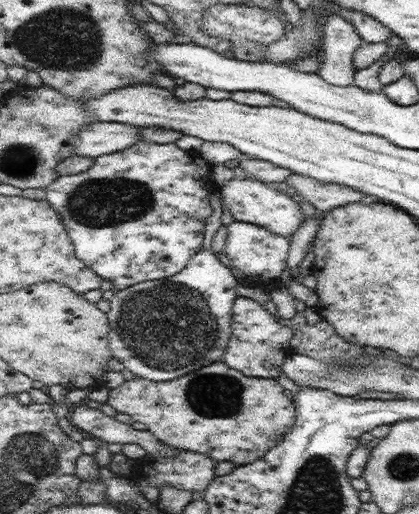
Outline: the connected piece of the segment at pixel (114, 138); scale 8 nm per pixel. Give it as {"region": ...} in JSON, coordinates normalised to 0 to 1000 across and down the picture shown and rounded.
{"region":[[[224,235],[220,243],[200,247],[186,263],[186,302],[200,305],[243,305],[272,294],[291,294],[315,286],[334,270],[329,251],[301,239],[258,239],[258,235]]]}

